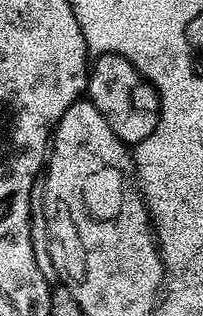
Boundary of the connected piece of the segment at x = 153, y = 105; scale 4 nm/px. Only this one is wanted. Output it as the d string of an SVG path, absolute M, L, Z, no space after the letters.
M114 50L90 53L86 95L91 104L101 110L113 134L117 134L117 138L121 138L128 146L140 144L144 147L148 142L153 142L156 130L164 123L166 116L163 115L163 92L157 93L156 90L160 84L159 77L147 73L145 66L137 63L137 58L124 57L122 52Z

